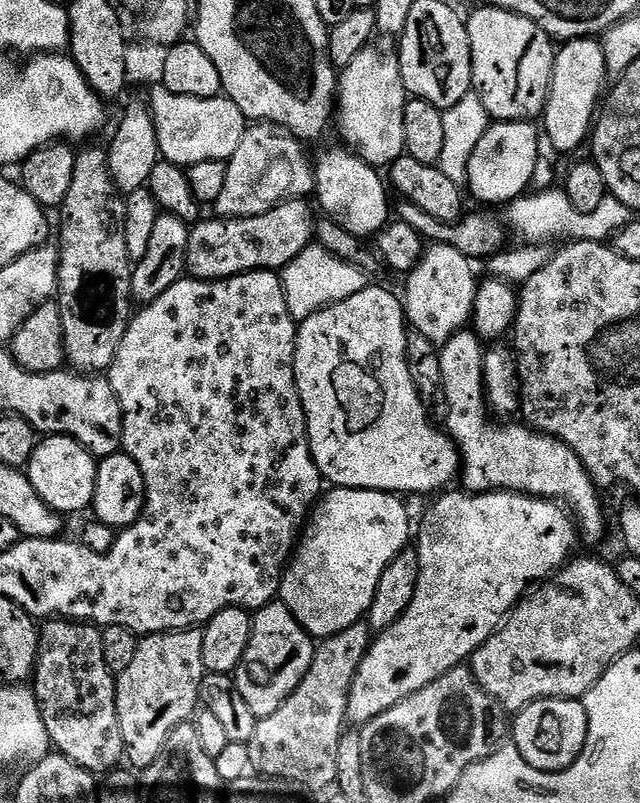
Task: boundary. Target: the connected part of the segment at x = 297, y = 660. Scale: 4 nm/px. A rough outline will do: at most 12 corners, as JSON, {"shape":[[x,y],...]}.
{"shape":[[283,602],[255,609],[234,677],[257,717],[310,670],[317,641]]}

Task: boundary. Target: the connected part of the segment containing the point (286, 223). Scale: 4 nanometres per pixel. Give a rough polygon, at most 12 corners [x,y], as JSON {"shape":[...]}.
{"shape":[[307,199],[201,219],[186,272],[283,270],[314,240]]}

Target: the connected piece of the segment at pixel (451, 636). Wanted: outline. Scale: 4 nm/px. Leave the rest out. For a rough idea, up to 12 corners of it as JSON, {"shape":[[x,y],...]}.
{"shape":[[437,495],[418,590],[348,699],[370,723],[461,667],[573,555],[557,501]]}

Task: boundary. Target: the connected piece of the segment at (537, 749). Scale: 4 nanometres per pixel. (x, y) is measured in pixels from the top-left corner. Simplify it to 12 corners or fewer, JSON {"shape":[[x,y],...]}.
{"shape":[[552,696],[515,713],[530,766],[563,772],[582,754],[588,710]]}

